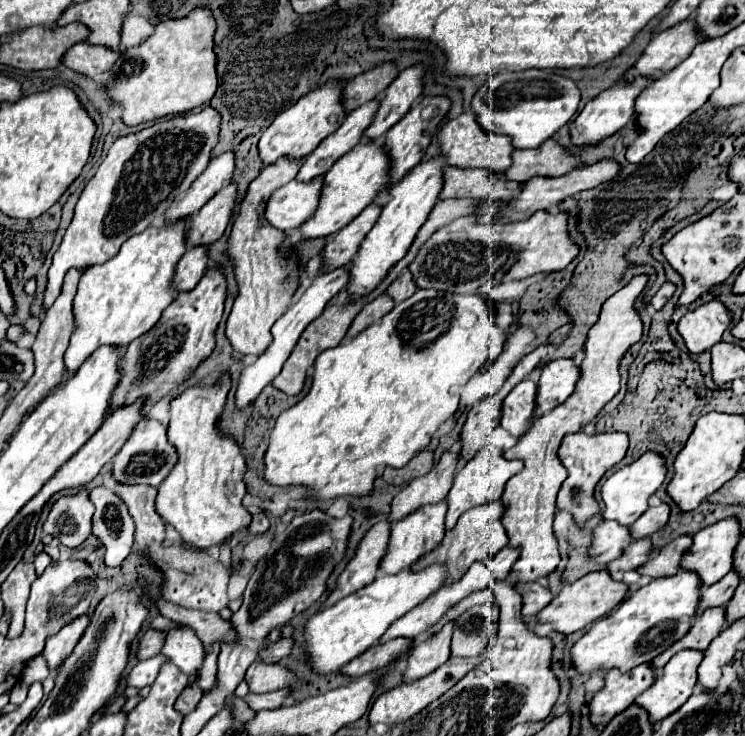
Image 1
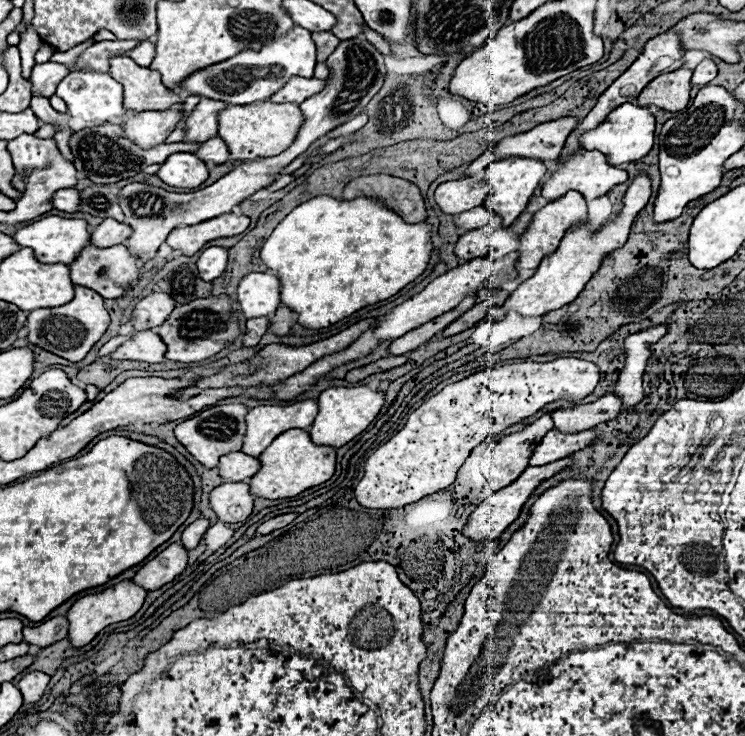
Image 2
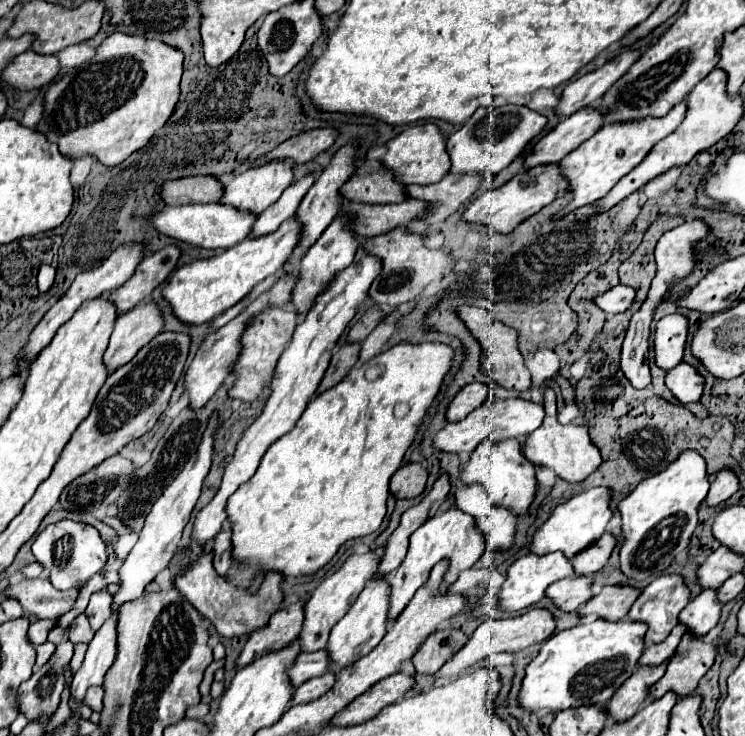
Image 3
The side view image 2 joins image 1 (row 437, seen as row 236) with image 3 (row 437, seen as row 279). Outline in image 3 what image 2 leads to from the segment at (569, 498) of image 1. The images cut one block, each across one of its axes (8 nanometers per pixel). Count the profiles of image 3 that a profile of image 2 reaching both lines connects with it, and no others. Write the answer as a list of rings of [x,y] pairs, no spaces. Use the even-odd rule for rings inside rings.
[[[548,388],[544,394],[544,408],[546,408],[546,416],[542,426],[532,432],[524,444],[524,454],[530,462],[534,462],[536,466],[546,466],[550,470],[554,470],[562,480],[566,482],[582,482],[586,480],[600,464],[602,464],[602,456],[600,450],[596,448],[596,444],[590,440],[588,428],[586,426],[564,426],[558,422],[558,410],[556,410],[556,396],[554,392]]]

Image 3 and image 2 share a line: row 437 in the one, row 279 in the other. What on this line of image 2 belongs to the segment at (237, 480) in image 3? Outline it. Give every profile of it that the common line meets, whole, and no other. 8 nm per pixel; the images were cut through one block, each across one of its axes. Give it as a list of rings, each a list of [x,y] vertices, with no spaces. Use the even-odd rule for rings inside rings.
[[[250,272],[238,284],[238,306],[242,316],[260,318],[272,316],[280,306],[280,288],[282,282],[274,274]]]

